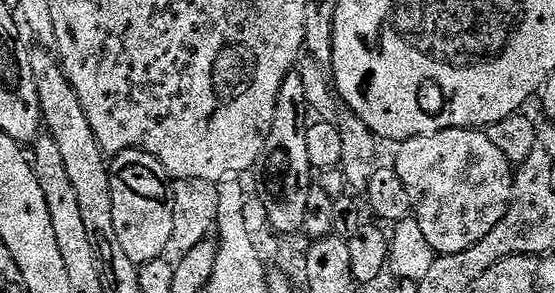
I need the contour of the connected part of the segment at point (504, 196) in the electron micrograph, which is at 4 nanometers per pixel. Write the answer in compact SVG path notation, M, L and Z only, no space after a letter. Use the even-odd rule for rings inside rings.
M479 128L438 130L406 139L398 147L393 164L403 169L408 186L413 188L416 195L420 194L417 213L419 227L425 232L432 248L441 256L465 252L465 248L477 244L477 240L485 240L485 236L489 236L489 232L493 232L495 225L507 215L517 186L511 159L501 152L490 133Z

